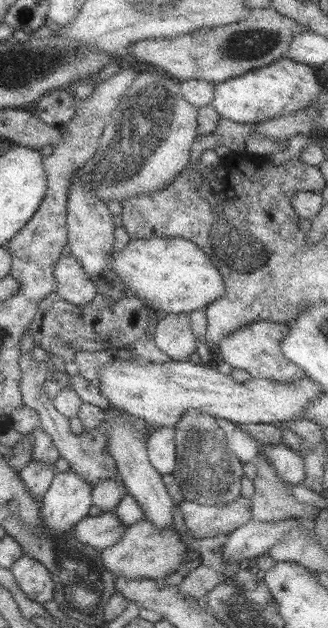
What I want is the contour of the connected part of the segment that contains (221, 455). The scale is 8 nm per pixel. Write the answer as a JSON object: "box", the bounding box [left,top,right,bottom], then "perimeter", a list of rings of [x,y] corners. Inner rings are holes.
{"box":[171,412,245,505],"perimeter":[[[190,412],[176,423],[174,429],[177,464],[171,474],[180,484],[185,499],[201,505],[228,505],[242,497],[241,479],[245,475],[243,463],[228,447],[226,435],[220,429],[217,418],[208,413]]]}

